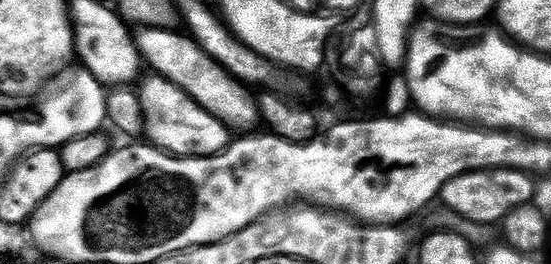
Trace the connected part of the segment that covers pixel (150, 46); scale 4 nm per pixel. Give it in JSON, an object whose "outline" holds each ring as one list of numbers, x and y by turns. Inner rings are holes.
{"outline":[[149,27,140,30,137,35,137,46,139,54,143,56,144,64,148,68,152,67,154,74,160,79,168,79,173,85,177,85,187,94,193,101,197,101,197,105,201,105,201,109,205,109,210,115,215,115,235,133,251,133,256,130,255,126,260,126,261,116,259,114,259,104,256,96,239,80,234,79,229,72,226,71,217,61,213,61,213,57,209,57,209,53,205,53,205,49,201,49,199,44,191,38,190,34,182,33,175,29,166,29]]}

